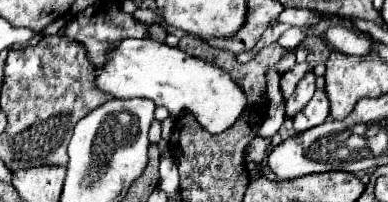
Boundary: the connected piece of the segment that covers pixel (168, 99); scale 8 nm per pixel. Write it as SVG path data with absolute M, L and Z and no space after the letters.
M124 38L122 42L112 42L106 50L106 62L96 68L94 84L114 98L150 98L154 104L166 106L172 116L190 112L210 134L224 132L246 108L244 92L224 70L152 38Z

